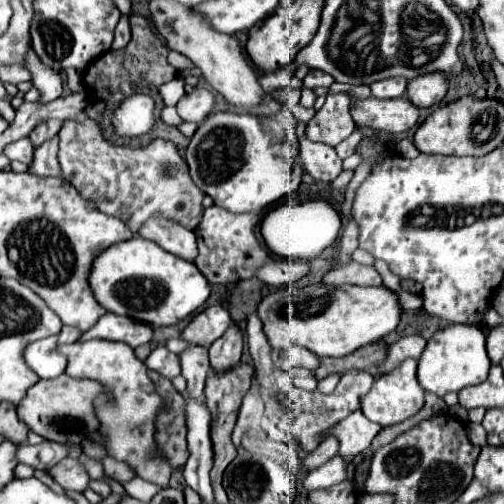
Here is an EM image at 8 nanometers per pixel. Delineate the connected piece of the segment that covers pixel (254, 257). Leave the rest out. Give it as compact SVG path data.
M217 205L205 209L203 219L199 227L195 229L197 249L199 249L199 255L195 257L195 265L207 277L209 283L215 283L215 285L239 283L239 281L255 277L257 269L265 265L265 261L269 259L269 253L259 245L255 237L257 223L259 223L259 215L255 213L235 215Z

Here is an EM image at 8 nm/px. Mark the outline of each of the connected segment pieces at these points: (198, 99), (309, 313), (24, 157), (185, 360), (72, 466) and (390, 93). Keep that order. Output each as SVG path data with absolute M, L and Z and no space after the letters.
M195 87L189 95L185 95L179 103L177 103L177 111L185 121L195 121L201 123L205 121L207 115L211 115L213 111L213 103L215 97L209 89L205 87Z
M313 283L305 287L287 287L271 293L259 303L257 309L263 331L273 349L281 349L281 339L301 345L319 357L347 357L353 351L381 341L385 335L399 327L403 307L399 295L385 285L359 287L359 285L323 285Z
M19 139L15 143L9 143L3 151L3 155L7 155L11 161L21 161L25 165L31 163L33 157L33 149L31 149L31 141L29 139Z
M189 345L179 355L179 359L181 359L181 367L183 367L183 377L187 379L187 391L193 397L203 399L203 387L205 387L209 371L211 371L209 359L207 359L207 347Z
M67 457L59 461L55 467L49 469L55 481L63 485L65 489L75 489L75 491L85 491L89 487L89 473L83 463L79 463L73 457Z
M389 77L371 85L371 95L377 99L391 99L391 97L401 97L405 89L407 89L405 77Z

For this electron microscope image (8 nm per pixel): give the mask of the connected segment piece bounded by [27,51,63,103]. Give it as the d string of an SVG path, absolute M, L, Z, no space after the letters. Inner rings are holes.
M33 51L27 55L27 69L31 71L31 77L33 77L31 83L43 93L41 103L47 103L47 101L51 101L51 99L55 99L55 97L59 97L63 93L59 73L53 71L53 69L47 69L47 65L43 65L35 57Z

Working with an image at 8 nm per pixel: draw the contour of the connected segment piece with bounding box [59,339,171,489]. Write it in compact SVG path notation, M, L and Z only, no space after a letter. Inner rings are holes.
M91 339L91 341L77 341L71 345L61 345L61 353L67 355L69 363L65 373L77 379L95 379L103 383L117 399L121 407L99 407L99 433L105 437L105 447L111 457L129 463L137 477L155 483L159 487L167 487L171 467L155 455L155 413L159 409L159 397L155 393L153 381L147 375L147 367L139 361L129 345Z

